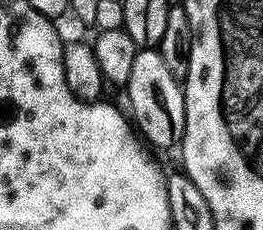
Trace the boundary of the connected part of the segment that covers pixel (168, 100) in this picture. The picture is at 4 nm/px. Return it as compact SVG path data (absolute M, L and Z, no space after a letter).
M143 48L138 51L127 91L130 108L128 111L131 113L132 123L144 141L146 138L157 148L176 149L185 133L185 94L182 85L171 74L171 70L167 70L167 62L163 62L157 48Z

